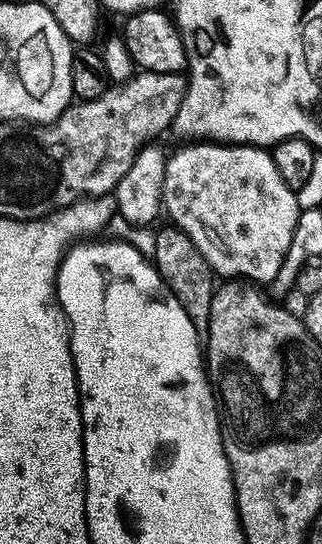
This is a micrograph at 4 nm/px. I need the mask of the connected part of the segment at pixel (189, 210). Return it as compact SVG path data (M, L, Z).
M194 142L183 148L186 148L183 152L176 153L174 157L171 155L166 161L166 177L162 183L162 203L165 215L167 217L170 215L174 219L171 221L181 228L184 234L188 234L188 238L192 238L192 242L198 247L200 254L204 254L204 258L219 277L241 278L246 282L258 282L254 280L269 282L274 280L284 262L284 258L289 254L290 249L295 247L294 231L298 225L300 209L296 193L286 185L284 178L280 178L280 170L276 170L273 155L262 146L231 146L217 142Z

